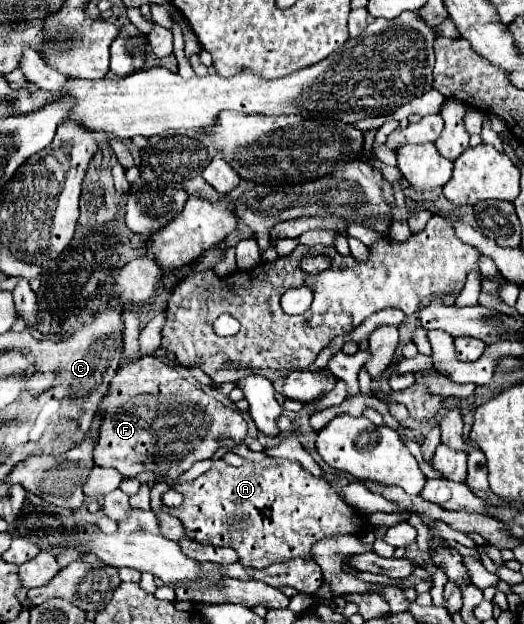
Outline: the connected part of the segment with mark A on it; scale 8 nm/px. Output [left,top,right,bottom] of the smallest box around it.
[166,457,368,569]

